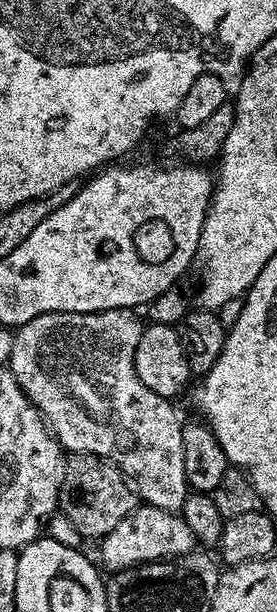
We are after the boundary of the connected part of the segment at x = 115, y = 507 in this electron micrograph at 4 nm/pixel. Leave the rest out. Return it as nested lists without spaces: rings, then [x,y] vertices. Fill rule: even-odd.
[[[71,453],[66,456],[63,465],[62,494],[71,500],[64,502],[62,514],[73,521],[73,529],[83,535],[84,540],[102,540],[104,535],[113,533],[121,521],[135,512],[137,496],[134,487],[127,482],[122,471],[114,463],[106,462],[98,455]],[[67,503],[67,504],[66,504]]]

